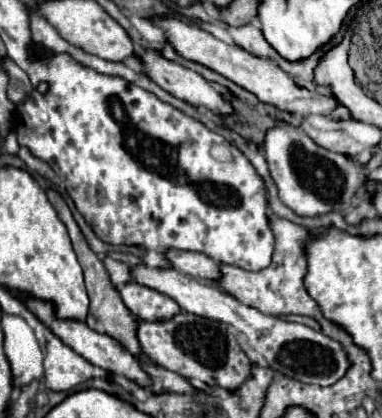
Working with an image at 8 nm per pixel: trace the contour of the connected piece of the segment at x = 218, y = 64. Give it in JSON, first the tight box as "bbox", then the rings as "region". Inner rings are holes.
{"bbox":[153,18,351,120],"region":[[[155,18],[153,20],[159,28],[163,28],[169,36],[169,42],[171,46],[187,60],[193,60],[193,62],[199,62],[215,72],[219,72],[221,76],[229,78],[231,82],[239,84],[241,88],[253,92],[261,102],[265,104],[273,104],[275,108],[279,110],[289,110],[289,112],[297,112],[301,116],[307,116],[307,114],[323,114],[323,116],[329,116],[333,120],[349,120],[351,114],[347,108],[343,108],[333,96],[317,96],[315,92],[307,90],[307,88],[299,88],[293,84],[293,80],[279,68],[271,66],[269,62],[249,54],[247,50],[243,48],[237,48],[237,46],[231,46],[231,44],[225,44],[221,40],[217,40],[213,34],[205,32],[203,28],[199,26],[189,26],[177,18]]]}

